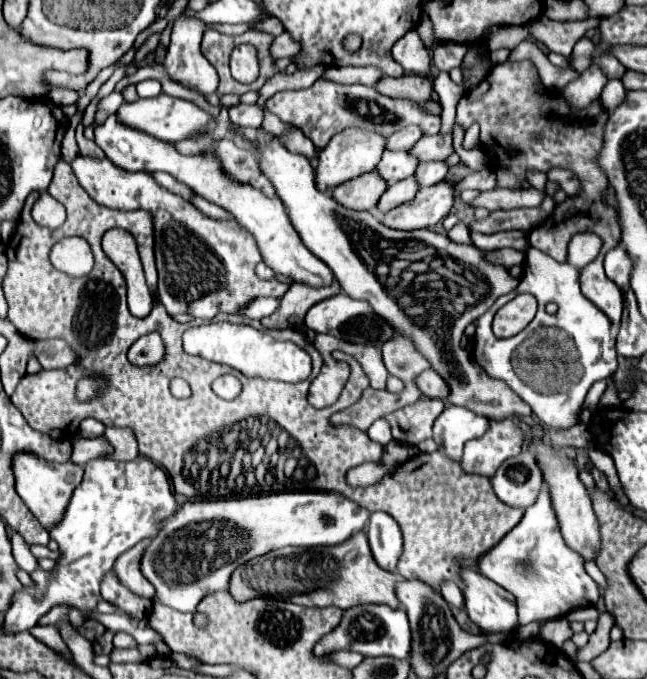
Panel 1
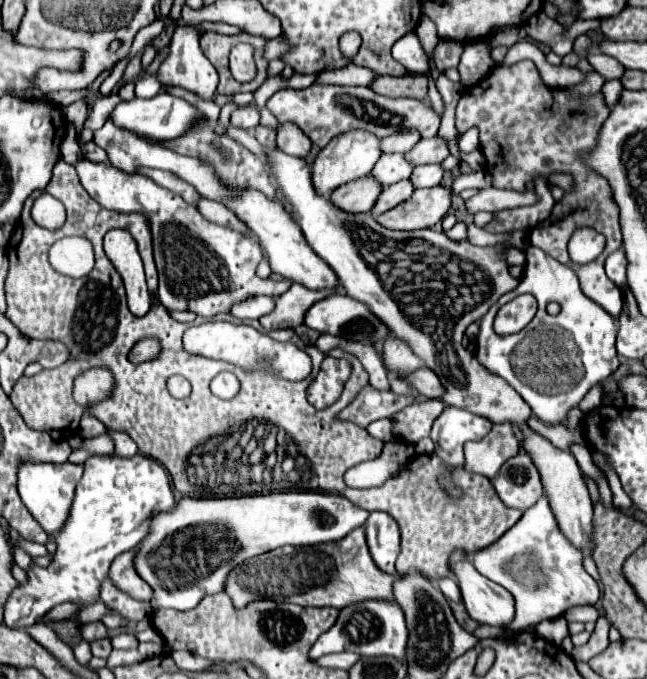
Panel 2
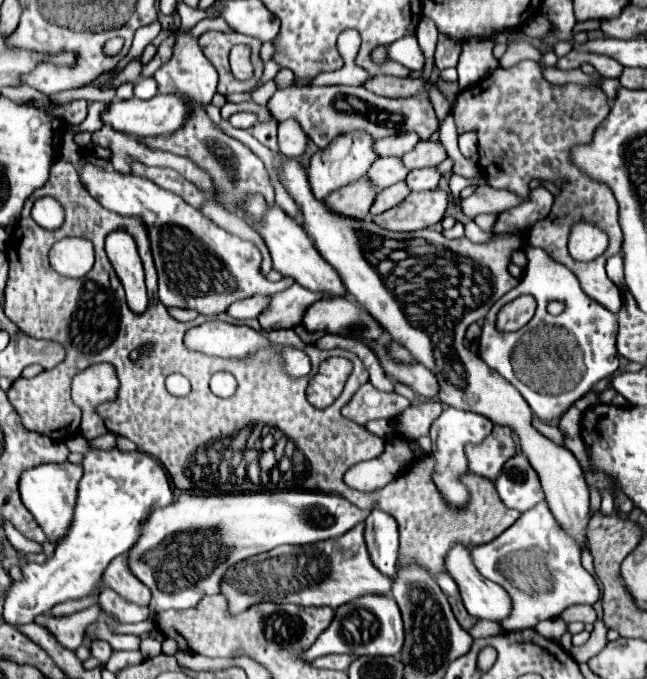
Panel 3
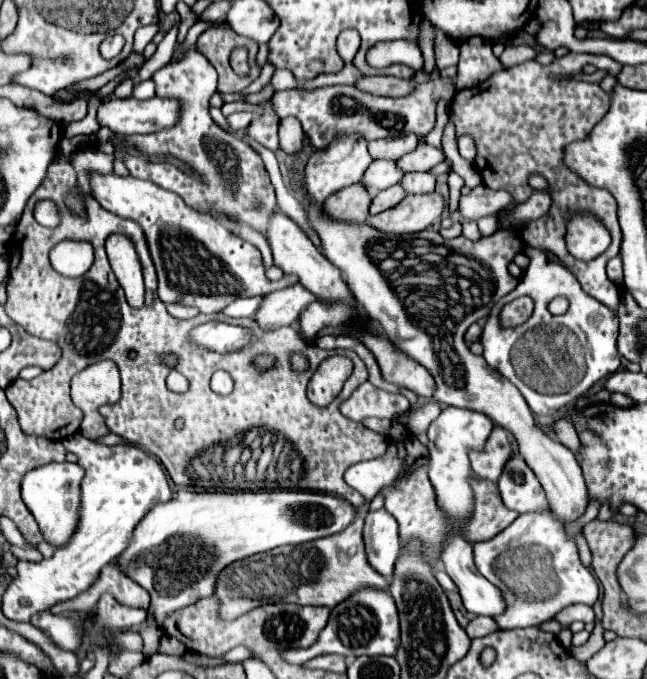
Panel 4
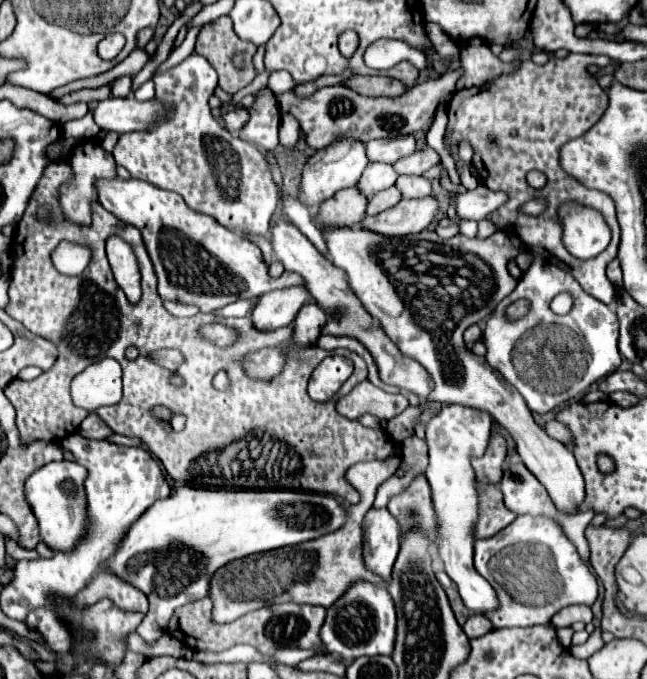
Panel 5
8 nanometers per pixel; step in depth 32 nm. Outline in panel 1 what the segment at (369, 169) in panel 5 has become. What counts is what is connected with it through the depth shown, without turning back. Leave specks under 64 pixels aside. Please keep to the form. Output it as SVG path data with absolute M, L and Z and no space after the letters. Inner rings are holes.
M386 150L382 154L382 160L376 166L376 172L384 182L392 184L392 182L412 176L416 166L418 166L418 160L412 160L408 152L388 152Z

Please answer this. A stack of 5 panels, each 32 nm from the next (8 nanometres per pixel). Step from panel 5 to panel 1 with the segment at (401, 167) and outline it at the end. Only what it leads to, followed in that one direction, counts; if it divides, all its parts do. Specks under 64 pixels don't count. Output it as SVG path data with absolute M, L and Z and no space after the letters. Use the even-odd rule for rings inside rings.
M444 134L424 136L412 148L412 156L418 158L418 162L438 162L446 160L450 154L452 154L452 138Z

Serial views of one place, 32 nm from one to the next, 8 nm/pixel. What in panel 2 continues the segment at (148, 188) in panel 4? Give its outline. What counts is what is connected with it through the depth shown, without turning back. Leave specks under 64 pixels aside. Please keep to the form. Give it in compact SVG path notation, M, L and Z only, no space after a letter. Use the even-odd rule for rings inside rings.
M80 158L74 164L82 186L90 196L108 210L122 214L144 214L150 224L154 262L158 268L158 300L166 310L190 310L210 318L220 312L230 312L236 302L264 294L278 296L286 292L292 280L270 282L256 274L262 260L262 250L254 238L240 236L224 226L206 220L198 208L186 204L174 192L160 188L154 180L142 174L124 174L114 170L110 162L90 162Z

